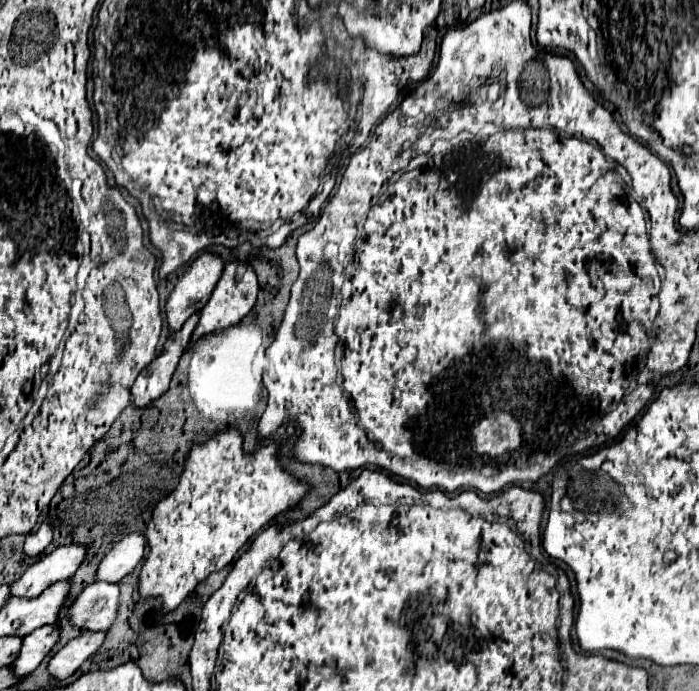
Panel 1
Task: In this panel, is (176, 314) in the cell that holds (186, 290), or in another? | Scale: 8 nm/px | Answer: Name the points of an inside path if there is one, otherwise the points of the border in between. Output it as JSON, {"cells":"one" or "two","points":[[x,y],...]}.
{"cells":"one","points":[[180,302]]}

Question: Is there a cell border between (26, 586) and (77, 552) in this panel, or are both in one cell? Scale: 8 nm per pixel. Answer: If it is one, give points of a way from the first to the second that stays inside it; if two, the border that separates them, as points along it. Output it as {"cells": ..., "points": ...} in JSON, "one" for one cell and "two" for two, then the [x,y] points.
{"cells":"one","points":[[28,580]]}

